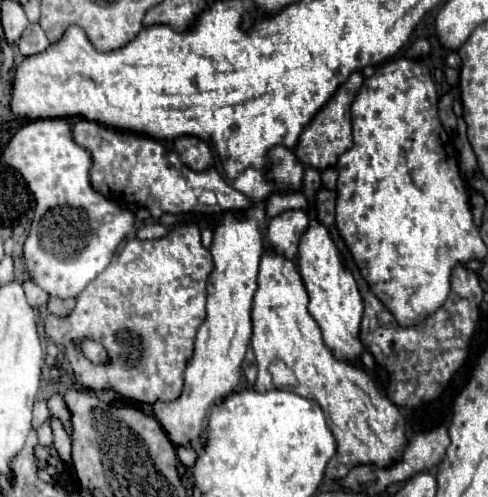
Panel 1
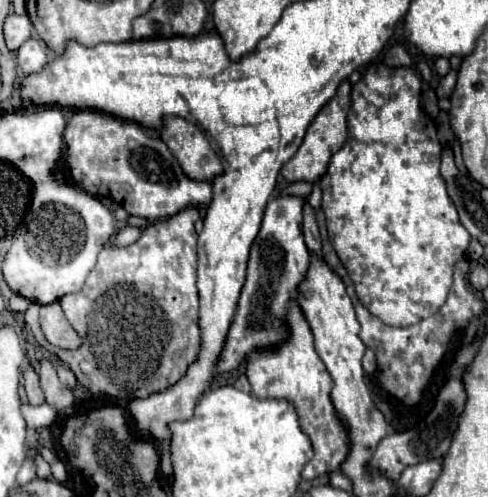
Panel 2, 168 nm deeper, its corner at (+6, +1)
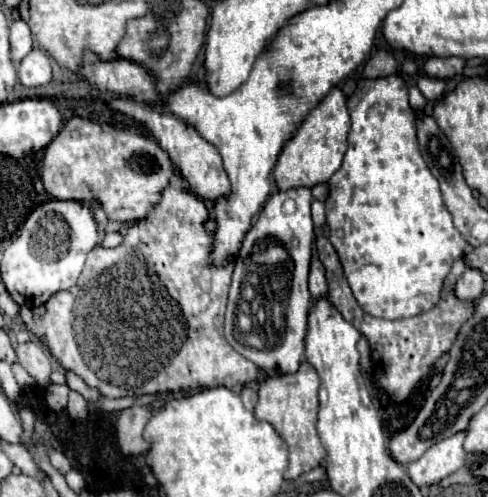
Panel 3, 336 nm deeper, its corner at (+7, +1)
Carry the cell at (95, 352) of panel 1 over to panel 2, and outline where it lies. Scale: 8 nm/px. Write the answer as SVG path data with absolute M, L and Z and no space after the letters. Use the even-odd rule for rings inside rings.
M59 302L41 306L41 330L45 338L61 348L77 348L81 346L81 338L77 338L77 332L69 326Z

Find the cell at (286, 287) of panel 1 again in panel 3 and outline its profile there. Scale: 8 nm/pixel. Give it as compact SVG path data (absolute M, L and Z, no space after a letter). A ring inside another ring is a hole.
M302 362L294 374L276 374L268 376L258 384L258 404L256 404L256 418L270 422L276 432L288 442L290 450L290 464L284 478L298 480L302 474L310 472L312 468L320 466L326 458L326 450L322 448L320 436L316 432L318 420L318 384L320 376L308 362Z

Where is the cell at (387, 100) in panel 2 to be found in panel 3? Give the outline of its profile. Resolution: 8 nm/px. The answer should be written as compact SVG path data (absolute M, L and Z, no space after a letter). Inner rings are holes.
M392 74L392 76L384 76L384 78L368 78L368 80L360 80L354 94L348 98L348 110L350 110L350 134L348 134L348 152L344 154L344 162L340 166L340 170L330 178L328 182L328 196L324 200L326 206L326 224L330 230L330 242L334 246L334 250L338 252L338 258L342 262L346 280L352 288L354 298L358 300L360 308L376 318L386 318L386 320L400 320L400 318L410 318L410 316L418 316L422 312L432 310L438 300L440 300L440 292L444 286L444 280L454 264L454 260L464 256L464 248L468 242L464 242L462 234L456 230L456 226L452 224L452 216L444 206L442 194L440 194L440 184L436 182L436 178L432 176L432 172L428 170L418 142L416 142L416 116L408 104L408 86L404 82L404 78L400 74Z

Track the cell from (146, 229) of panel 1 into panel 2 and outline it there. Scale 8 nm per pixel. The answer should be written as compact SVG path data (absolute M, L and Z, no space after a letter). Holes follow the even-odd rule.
M125 226L125 228L121 228L121 230L117 232L117 236L115 236L115 246L129 246L129 244L133 244L133 242L139 238L139 234L141 234L139 228Z

